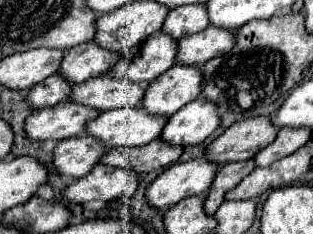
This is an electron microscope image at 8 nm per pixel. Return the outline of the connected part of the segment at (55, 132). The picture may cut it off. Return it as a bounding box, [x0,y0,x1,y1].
[26,101,100,141]

